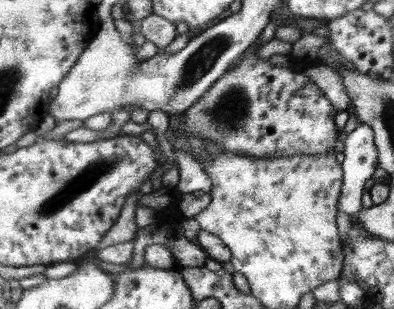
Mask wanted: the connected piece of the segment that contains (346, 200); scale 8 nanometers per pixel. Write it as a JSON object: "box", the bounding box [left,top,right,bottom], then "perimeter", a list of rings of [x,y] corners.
{"box":[337,123,378,219],"perimeter":[[[360,123],[350,134],[342,135],[340,144],[344,160],[341,164],[343,181],[337,211],[356,219],[363,210],[361,202],[365,191],[364,184],[372,178],[378,167],[373,129]]]}

